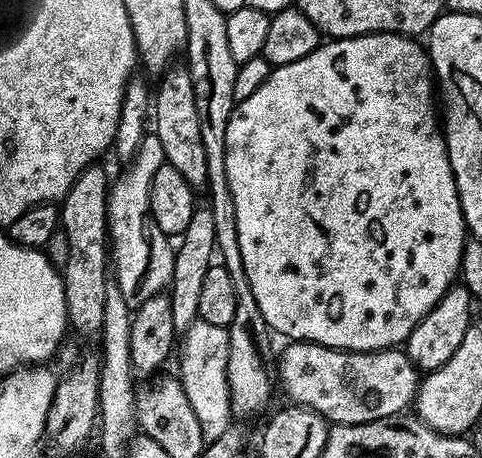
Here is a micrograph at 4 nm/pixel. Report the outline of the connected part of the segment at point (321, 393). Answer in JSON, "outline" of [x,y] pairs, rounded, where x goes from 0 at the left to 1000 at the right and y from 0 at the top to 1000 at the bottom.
{"outline":[[[606,745],[595,751],[598,760],[591,762],[589,766],[589,777],[583,779],[581,784],[581,828],[577,819],[577,836],[581,843],[581,836],[585,843],[589,843],[589,854],[593,860],[600,862],[604,878],[608,882],[614,882],[620,889],[639,889],[643,895],[656,897],[660,904],[670,906],[674,915],[680,917],[683,926],[705,926],[710,930],[722,930],[722,928],[751,928],[755,921],[784,921],[788,917],[811,917],[815,910],[828,908],[830,904],[828,897],[838,897],[857,886],[859,873],[867,860],[867,812],[861,801],[861,797],[851,790],[851,786],[844,779],[844,773],[836,764],[830,762],[807,762],[803,766],[705,766],[697,758],[670,758],[668,751],[664,749],[635,749],[629,745]]]}

